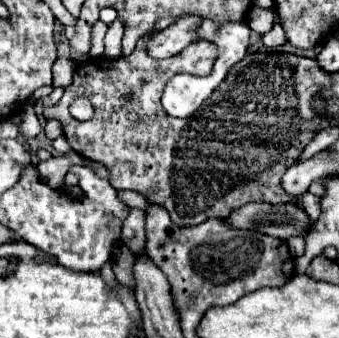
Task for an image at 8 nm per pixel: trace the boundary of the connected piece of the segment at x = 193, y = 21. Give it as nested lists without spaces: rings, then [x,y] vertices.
[[[185,16],[167,26],[161,32],[155,32],[153,38],[149,40],[149,54],[157,60],[161,58],[171,58],[179,54],[183,48],[199,40],[199,26],[201,18],[199,16]]]

